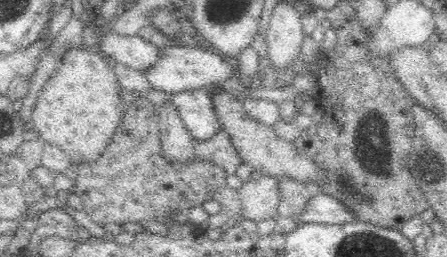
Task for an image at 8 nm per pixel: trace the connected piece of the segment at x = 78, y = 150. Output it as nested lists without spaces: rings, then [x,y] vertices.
[[[97,49],[69,51],[40,92],[33,119],[29,121],[30,128],[39,131],[49,143],[61,146],[71,157],[95,163],[106,152],[116,131],[122,126],[128,106],[120,96],[122,90],[106,57]]]

